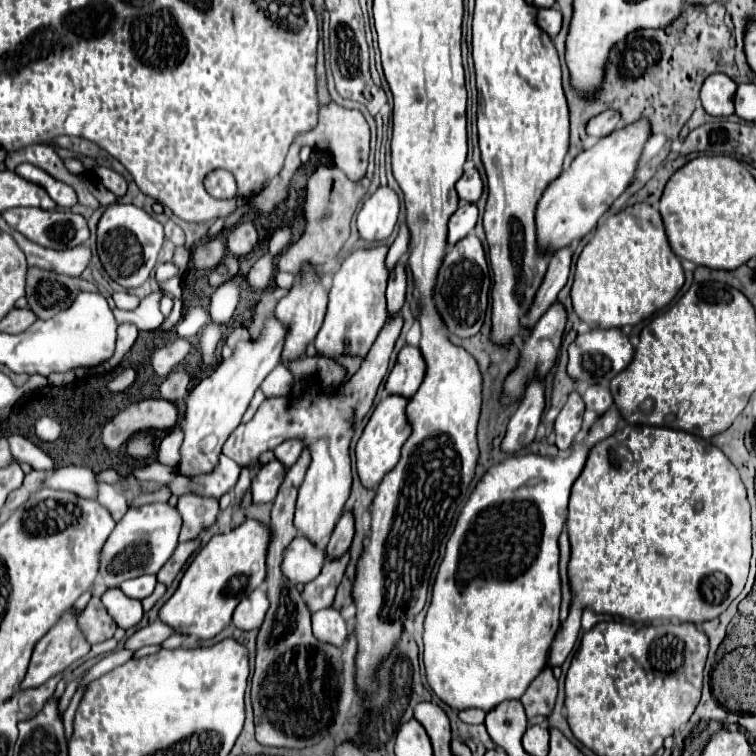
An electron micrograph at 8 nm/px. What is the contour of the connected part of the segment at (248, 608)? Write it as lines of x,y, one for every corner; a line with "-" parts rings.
258,587
258,589
254,589
254,593
250,593
248,597
244,597
240,601
240,605
234,611
232,623
242,631
258,629
266,617
268,607
270,607
270,601
266,597
266,589

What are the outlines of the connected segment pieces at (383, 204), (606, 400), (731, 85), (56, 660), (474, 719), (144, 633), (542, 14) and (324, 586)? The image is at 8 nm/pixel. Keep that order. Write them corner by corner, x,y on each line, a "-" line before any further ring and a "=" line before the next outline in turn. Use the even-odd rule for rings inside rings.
380,185
374,195
370,195
362,209
358,211
358,231
360,237
368,243
376,243
386,239
398,219
400,201
396,191
392,191
388,185
=
590,385
590,387
584,391
582,399
584,399
584,403
586,403
586,409
596,411
598,415
606,413
606,411
614,405
612,395
610,395
610,389
604,387
604,385
=
714,73
710,75
700,91
700,101
702,107
708,115
714,117
726,117
734,113
734,93
736,93
736,83
724,75
724,73
=
68,609
60,621
56,623
56,627
52,627
34,647
34,653
32,653
32,661
30,661
30,667
28,667
28,673
22,681
22,689
30,689
30,687
40,687
42,683
46,683
50,677
58,675
60,671
64,671
66,667
70,667
74,661
78,661
80,657
84,657
88,651
90,651
90,643
86,641
86,635
82,633
82,629
78,627
78,617
80,617
80,611
74,611
74,609
=
464,709
458,713
458,717
464,723
484,723
484,711
480,711
480,709
=
154,621
150,625
142,627
140,631
136,631
132,637
128,637
124,647
136,651
136,649
140,649
144,645
158,645
158,643
166,641
170,635
174,635
174,627
170,627
170,625
162,623
162,621
=
556,7
538,9
536,23
544,33
550,35
550,39
554,39
558,35
558,31
560,31
560,25
562,25
562,13
=
346,551
338,559
326,561
322,573
314,581
306,583
306,587
304,587
304,599
306,599
306,603
308,603
312,613
332,605
336,589
338,589
338,585
342,581
342,575
346,571
348,561
350,561
350,551

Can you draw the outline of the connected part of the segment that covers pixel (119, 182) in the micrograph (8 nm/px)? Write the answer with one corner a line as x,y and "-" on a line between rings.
96,167
96,171
94,171
94,175
98,177
98,181
106,187
106,189
110,189
116,197
124,197
126,195
126,189
128,189
128,183
126,183
126,179
120,175
120,173
116,173
114,169
108,169
108,167

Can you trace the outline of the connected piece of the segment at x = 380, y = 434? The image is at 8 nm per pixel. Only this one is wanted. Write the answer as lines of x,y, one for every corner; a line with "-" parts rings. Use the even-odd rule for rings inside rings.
388,395
386,399
382,399
376,405
360,441
356,443
356,469
366,489
376,489
382,477
388,471
392,471
400,459
400,449
412,433
412,427
406,419
406,405
408,405
408,399
402,395

